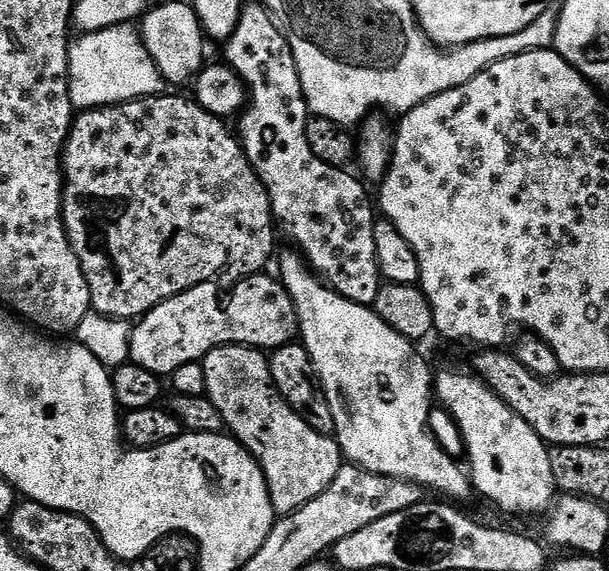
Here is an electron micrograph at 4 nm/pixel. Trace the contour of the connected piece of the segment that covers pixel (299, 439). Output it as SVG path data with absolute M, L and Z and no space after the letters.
M236 345L213 347L201 364L207 377L205 394L215 409L219 409L228 434L243 444L261 466L271 505L278 516L299 510L335 481L343 465L340 445L333 435L320 435L311 429L311 425L287 405L277 392L264 350Z

